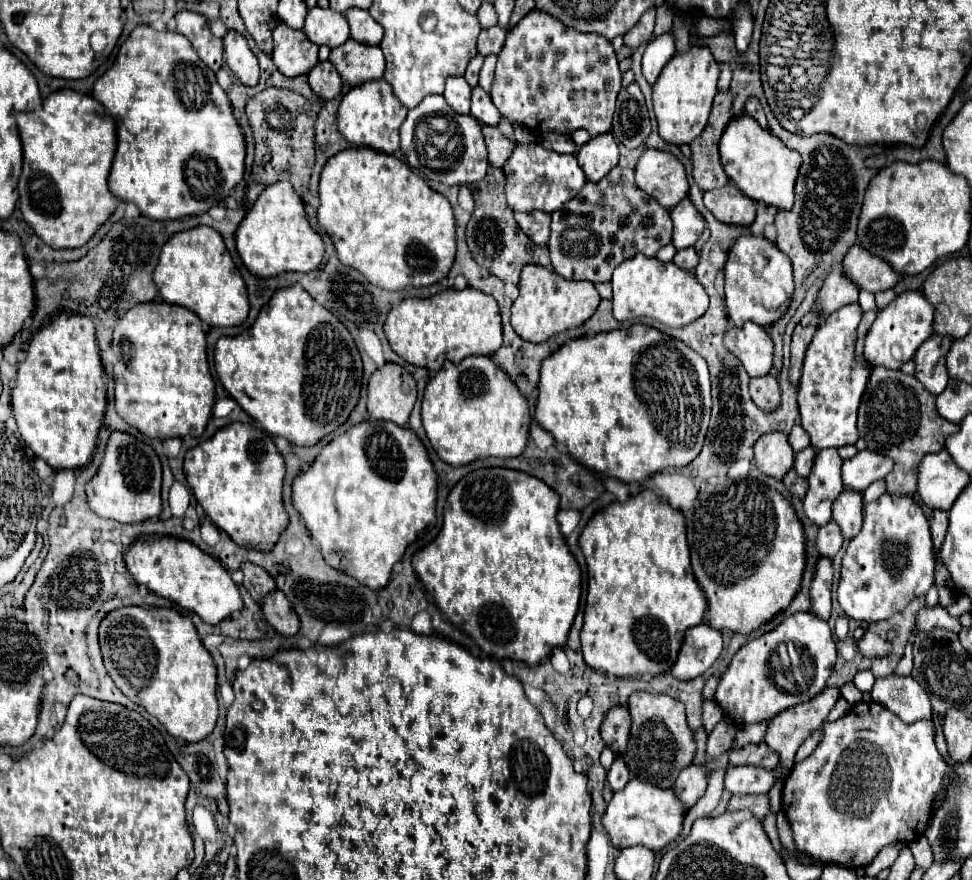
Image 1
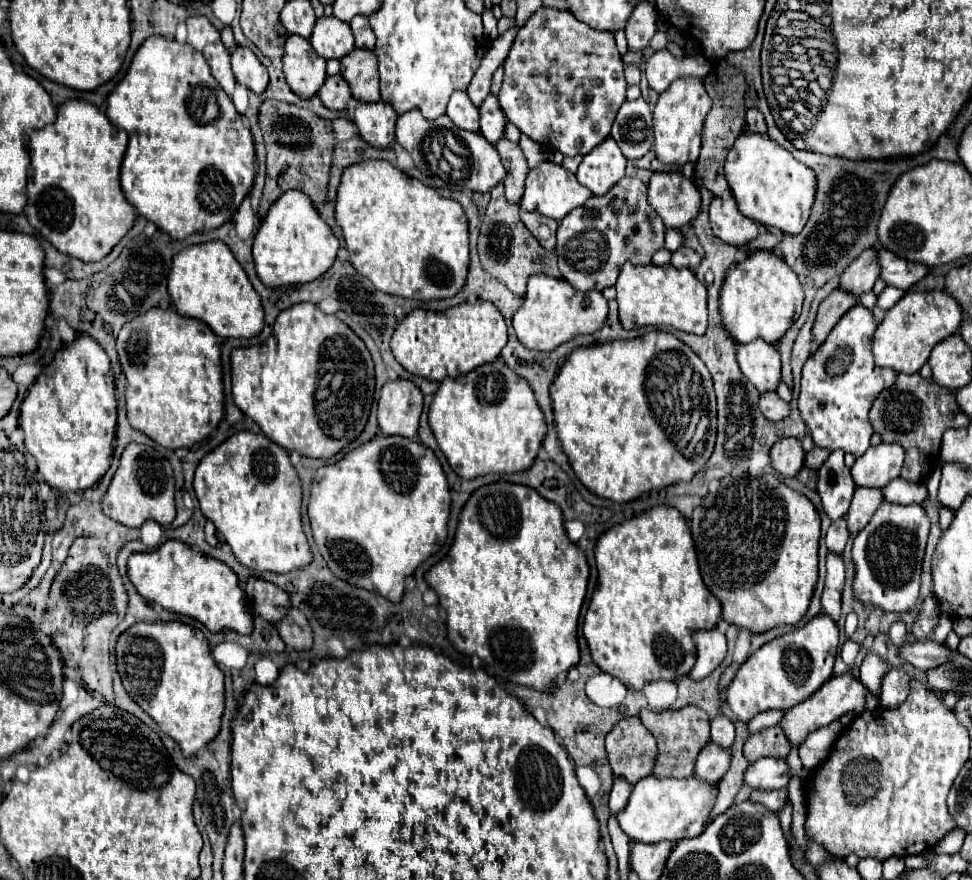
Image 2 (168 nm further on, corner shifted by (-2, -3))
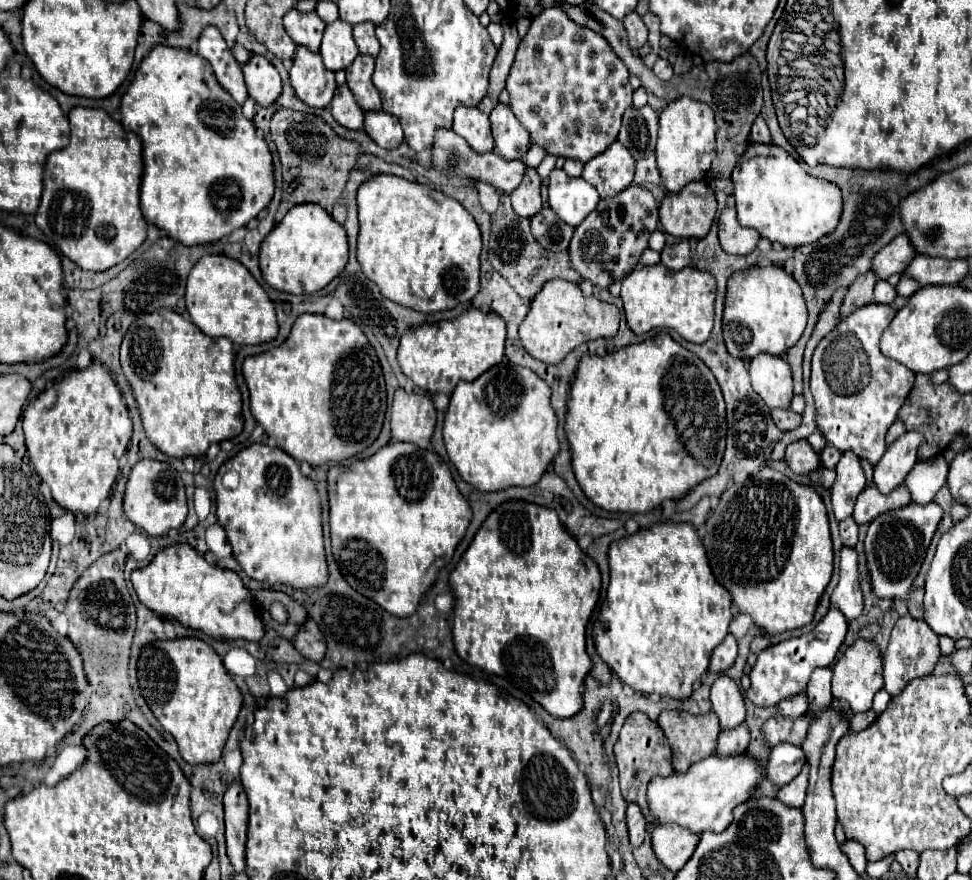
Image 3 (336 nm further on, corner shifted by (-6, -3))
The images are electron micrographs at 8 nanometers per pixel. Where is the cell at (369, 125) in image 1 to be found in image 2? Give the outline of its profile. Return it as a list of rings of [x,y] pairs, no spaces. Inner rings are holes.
[[[359,102],[355,108],[355,126],[361,138],[375,148],[389,148],[395,144],[397,114],[393,106],[383,102]]]

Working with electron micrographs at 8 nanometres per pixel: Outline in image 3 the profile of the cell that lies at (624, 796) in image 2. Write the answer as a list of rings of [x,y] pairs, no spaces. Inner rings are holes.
[[[627,804],[627,828],[629,828],[629,838],[631,846],[639,846],[647,834],[647,822],[637,804]]]

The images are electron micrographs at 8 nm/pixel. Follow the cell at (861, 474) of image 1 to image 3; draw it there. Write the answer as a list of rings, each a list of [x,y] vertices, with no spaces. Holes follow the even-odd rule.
[[[905,432],[891,446],[887,446],[885,454],[873,468],[873,484],[879,488],[879,492],[887,494],[905,480],[907,472],[917,462],[919,444],[919,432]]]

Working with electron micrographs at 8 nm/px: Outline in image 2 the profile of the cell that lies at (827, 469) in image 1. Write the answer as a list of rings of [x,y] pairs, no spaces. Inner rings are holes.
[[[839,450],[831,452],[827,462],[819,468],[819,484],[817,484],[823,508],[831,520],[839,520],[847,514],[855,488],[857,486],[853,482],[853,476],[843,462],[843,452]]]

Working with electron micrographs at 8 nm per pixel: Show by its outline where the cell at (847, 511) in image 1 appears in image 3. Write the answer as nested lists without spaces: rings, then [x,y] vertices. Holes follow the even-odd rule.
[[[867,486],[857,498],[853,518],[857,524],[867,524],[879,514],[907,506],[907,504],[909,504],[909,496],[907,496],[907,490],[903,490],[901,486],[889,494],[881,494],[875,486]]]

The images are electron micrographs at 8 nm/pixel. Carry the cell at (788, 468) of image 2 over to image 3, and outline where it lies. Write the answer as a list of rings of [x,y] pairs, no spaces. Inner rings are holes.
[[[807,440],[791,442],[785,450],[785,462],[795,474],[809,474],[811,470],[819,468],[817,452],[809,446]]]

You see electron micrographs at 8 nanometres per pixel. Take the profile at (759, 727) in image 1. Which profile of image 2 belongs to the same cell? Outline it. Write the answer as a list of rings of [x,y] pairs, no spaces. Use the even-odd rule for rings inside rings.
[[[765,710],[765,712],[757,714],[757,716],[749,722],[749,732],[757,732],[757,730],[763,730],[763,728],[769,728],[769,726],[779,724],[781,718],[783,718],[783,712],[785,712],[785,710]]]

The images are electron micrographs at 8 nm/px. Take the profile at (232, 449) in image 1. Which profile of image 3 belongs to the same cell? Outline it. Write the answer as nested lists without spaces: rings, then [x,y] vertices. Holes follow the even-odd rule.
[[[259,442],[243,448],[219,468],[213,488],[217,498],[217,520],[225,528],[233,556],[247,576],[269,584],[287,584],[293,588],[313,588],[327,582],[319,494],[315,484],[299,472],[299,462],[295,462],[285,450]]]

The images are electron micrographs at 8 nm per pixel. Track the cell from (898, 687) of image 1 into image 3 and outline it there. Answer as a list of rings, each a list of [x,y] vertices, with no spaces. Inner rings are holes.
[[[903,616],[897,620],[891,642],[887,646],[887,652],[883,656],[883,678],[885,678],[885,690],[895,698],[909,680],[917,678],[919,674],[931,674],[933,666],[937,664],[941,652],[939,652],[939,636],[927,626],[925,620],[915,620],[911,616]]]

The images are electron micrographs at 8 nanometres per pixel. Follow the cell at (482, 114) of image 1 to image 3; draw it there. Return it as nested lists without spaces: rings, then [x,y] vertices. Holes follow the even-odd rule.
[[[497,104],[489,114],[489,120],[491,120],[493,140],[495,140],[495,150],[507,160],[523,158],[531,138],[529,132],[515,118],[511,108],[507,104]]]

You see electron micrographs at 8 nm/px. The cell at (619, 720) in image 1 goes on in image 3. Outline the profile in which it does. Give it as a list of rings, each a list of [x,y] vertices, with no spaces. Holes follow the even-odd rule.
[[[633,712],[627,716],[619,740],[615,742],[615,760],[619,766],[619,780],[621,780],[621,792],[627,802],[635,802],[641,806],[643,814],[647,816],[647,784],[653,776],[669,776],[673,774],[671,768],[671,746],[663,734],[663,730],[657,728],[657,724],[643,712]]]

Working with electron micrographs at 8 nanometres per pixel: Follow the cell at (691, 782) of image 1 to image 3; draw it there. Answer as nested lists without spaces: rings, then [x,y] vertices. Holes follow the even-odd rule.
[[[741,724],[739,728],[733,730],[723,730],[719,734],[717,746],[715,746],[715,756],[719,758],[729,758],[729,756],[739,756],[745,752],[749,744],[749,730],[745,724]]]

